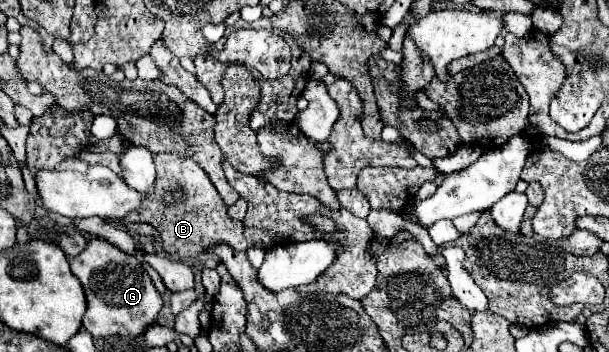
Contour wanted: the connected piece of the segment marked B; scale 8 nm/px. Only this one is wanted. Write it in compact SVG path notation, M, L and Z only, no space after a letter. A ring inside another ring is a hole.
M159 153L159 155L155 155L155 167L157 167L157 179L155 179L155 191L151 193L151 199L145 201L129 217L125 217L123 221L115 221L115 223L127 225L133 221L145 221L145 223L153 225L161 235L163 251L177 255L181 261L195 259L197 255L205 253L211 245L219 245L219 243L227 243L235 251L247 251L249 247L259 247L259 249L273 247L273 235L269 231L245 227L239 221L229 219L227 207L223 205L217 189L209 181L207 173L191 157ZM173 187L185 189L187 201L181 205L175 205L171 209L163 209L161 195L163 195L163 191L169 191Z

